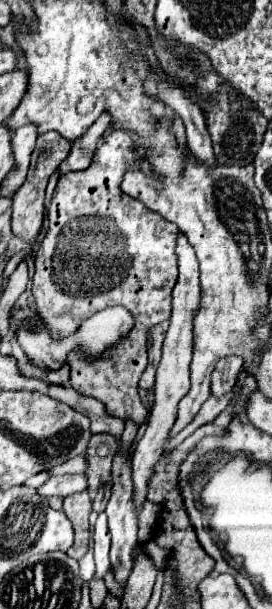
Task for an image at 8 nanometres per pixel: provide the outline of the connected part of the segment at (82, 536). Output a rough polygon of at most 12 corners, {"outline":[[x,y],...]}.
{"outline":[[88,492],[64,500],[76,540],[68,554],[80,560],[89,544],[92,498]]}

